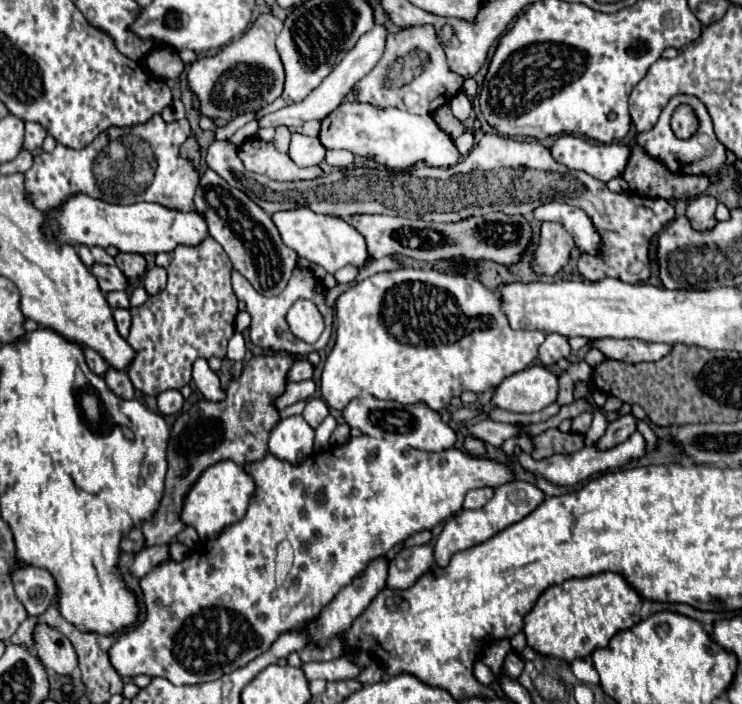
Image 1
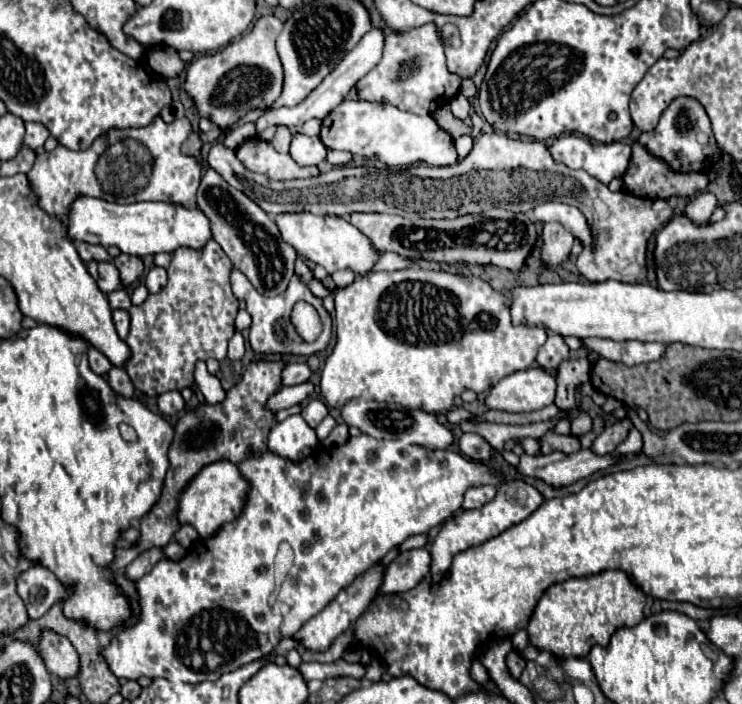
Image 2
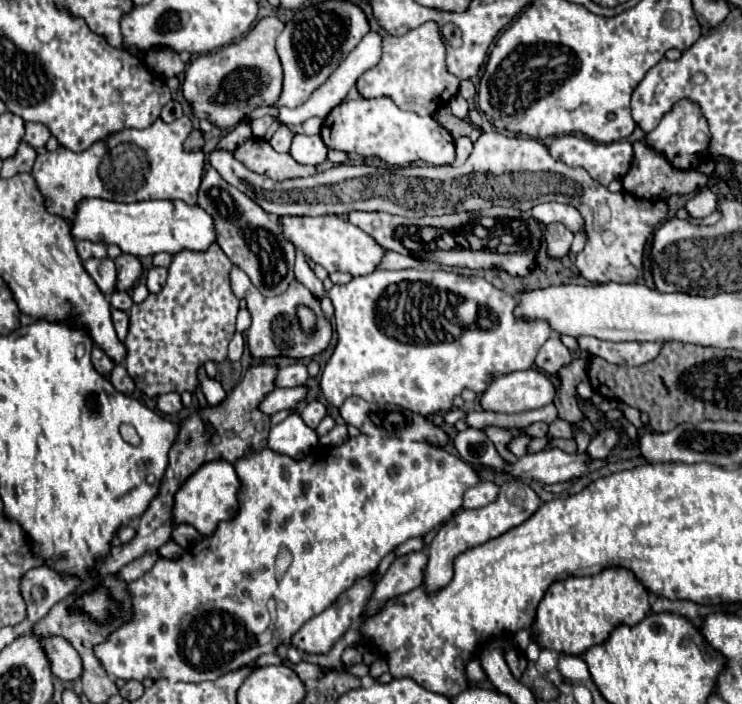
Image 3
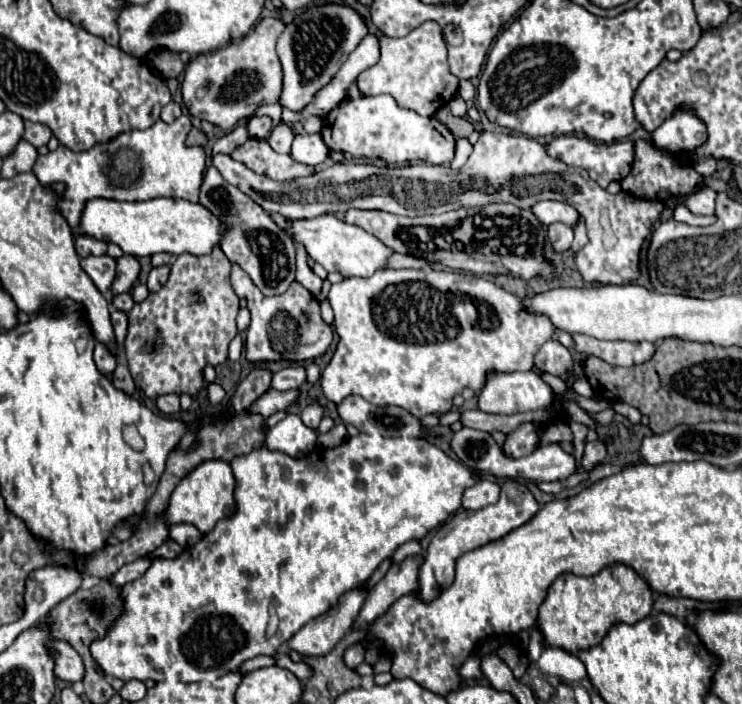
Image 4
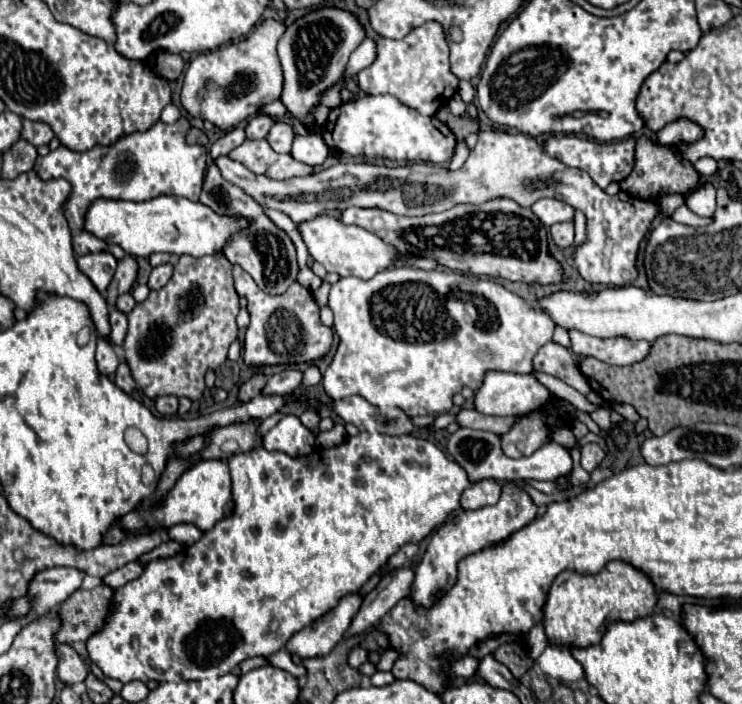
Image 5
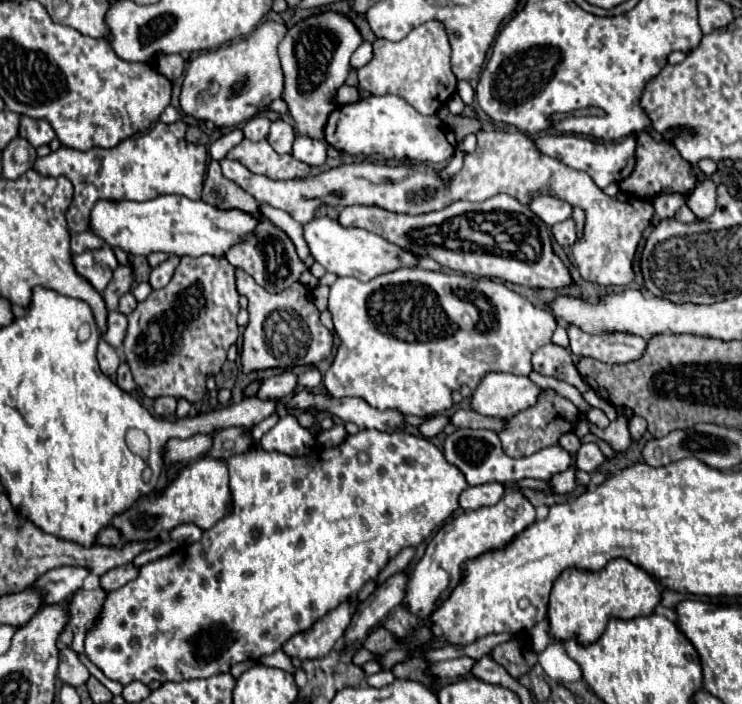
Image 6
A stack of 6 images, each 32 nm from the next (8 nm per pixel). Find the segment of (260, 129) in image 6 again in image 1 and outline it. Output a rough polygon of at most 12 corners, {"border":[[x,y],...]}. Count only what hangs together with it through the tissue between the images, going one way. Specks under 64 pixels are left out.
{"border":[[386,26],[356,42],[300,104],[264,116],[260,126],[300,128],[340,106],[384,52]]}

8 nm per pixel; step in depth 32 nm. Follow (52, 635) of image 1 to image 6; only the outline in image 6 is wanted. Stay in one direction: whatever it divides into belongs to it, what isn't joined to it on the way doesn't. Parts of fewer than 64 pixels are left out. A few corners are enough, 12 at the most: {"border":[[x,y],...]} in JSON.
{"border":[[60,648],[58,678],[64,684],[86,684],[90,672],[78,654]]}

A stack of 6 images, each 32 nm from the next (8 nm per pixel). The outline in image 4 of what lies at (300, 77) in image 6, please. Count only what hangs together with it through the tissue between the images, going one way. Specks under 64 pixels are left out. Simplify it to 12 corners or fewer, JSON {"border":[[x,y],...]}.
{"border":[[344,4],[298,14],[276,46],[280,106],[304,108],[366,34]]}

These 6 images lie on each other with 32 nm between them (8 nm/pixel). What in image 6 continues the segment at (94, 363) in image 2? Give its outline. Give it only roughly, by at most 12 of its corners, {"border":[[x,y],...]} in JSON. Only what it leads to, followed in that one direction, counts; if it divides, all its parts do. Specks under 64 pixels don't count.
{"border":[[106,340],[98,342],[98,364],[106,376],[116,376],[120,364]]}

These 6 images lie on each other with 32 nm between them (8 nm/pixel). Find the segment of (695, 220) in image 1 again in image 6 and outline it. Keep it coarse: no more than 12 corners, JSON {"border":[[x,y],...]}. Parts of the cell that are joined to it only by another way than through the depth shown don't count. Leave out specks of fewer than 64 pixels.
{"border":[[698,182],[688,194],[688,208],[698,218],[716,210],[716,186]]}

